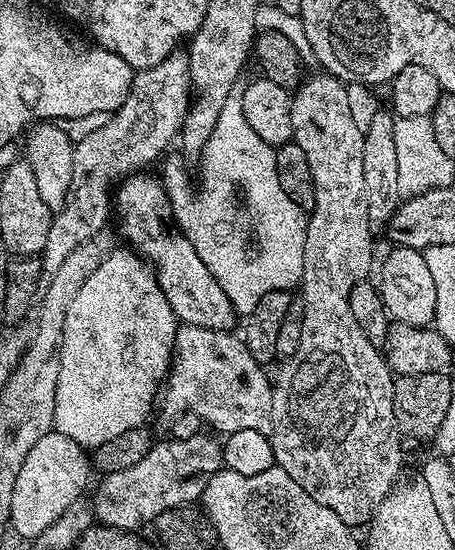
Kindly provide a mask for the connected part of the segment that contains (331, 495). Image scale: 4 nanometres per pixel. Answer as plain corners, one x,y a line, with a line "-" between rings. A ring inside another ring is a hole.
318,71
315,77
307,76
293,90
290,99
292,139
304,151
304,155
308,155
308,167
316,187
316,203
309,210
304,239
304,275
300,286
304,327
300,347
296,347
296,355
281,366
282,374
278,381
276,377
273,382
268,436
275,465
288,471
288,475
292,475
292,479
296,479
296,483
300,483
300,487
304,487
304,491
316,499
316,503
328,507
328,511
336,511
346,525
366,527
399,480
403,438
394,419
395,374
391,373
379,346
374,345
364,331
360,331
350,306
352,287
367,280
375,268
376,237
370,231
364,195
364,129
360,121
358,125
354,118
349,91
338,78

